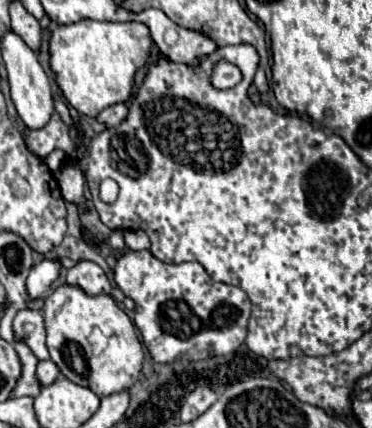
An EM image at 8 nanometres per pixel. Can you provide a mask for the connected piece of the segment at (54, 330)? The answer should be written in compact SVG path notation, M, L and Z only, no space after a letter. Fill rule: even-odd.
M65 283L45 295L43 317L51 361L69 381L91 389L99 397L123 391L139 381L145 357L143 345L127 313L109 295L87 295L81 287ZM93 327L99 327L109 337L109 345L101 353L93 353L93 345L89 343Z

